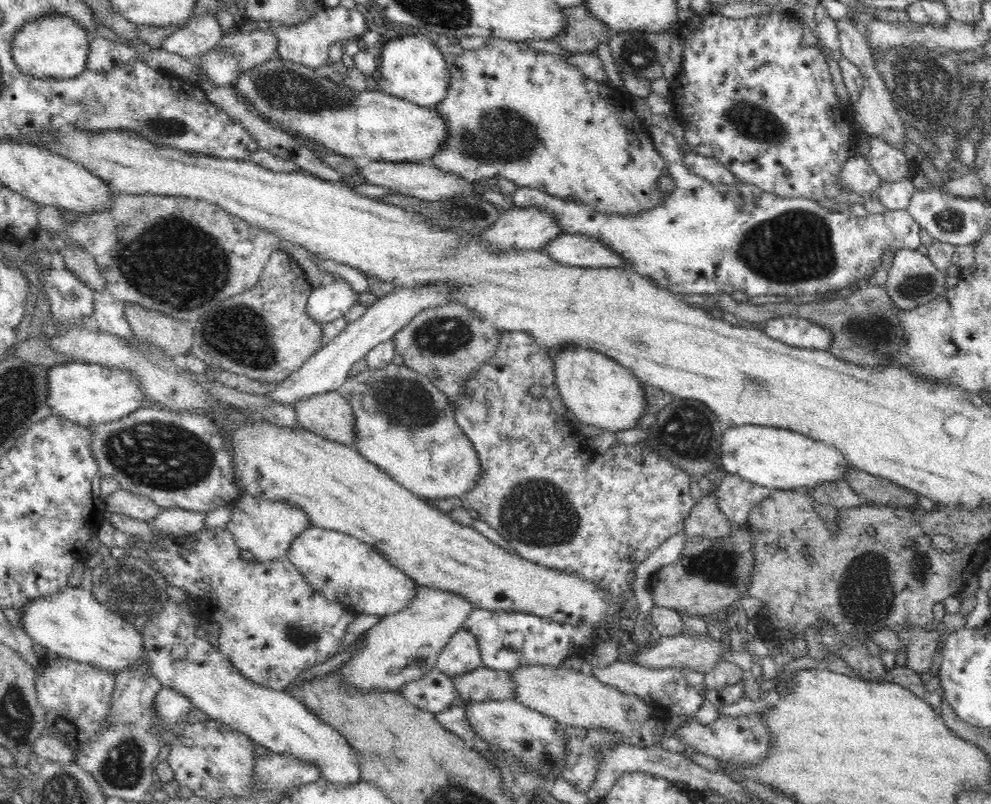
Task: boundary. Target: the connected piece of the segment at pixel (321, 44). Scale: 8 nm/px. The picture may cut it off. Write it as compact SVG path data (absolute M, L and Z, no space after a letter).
M338 4L334 8L322 6L302 24L296 26L280 26L273 30L273 34L279 39L279 46L272 59L282 59L291 63L300 63L312 69L322 71L329 64L327 50L335 43L346 43L354 39L360 39L368 31L368 13L365 9L347 9Z

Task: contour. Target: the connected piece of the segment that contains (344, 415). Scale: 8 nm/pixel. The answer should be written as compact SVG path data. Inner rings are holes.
M337 390L298 400L293 410L304 429L346 446L356 442L354 411Z

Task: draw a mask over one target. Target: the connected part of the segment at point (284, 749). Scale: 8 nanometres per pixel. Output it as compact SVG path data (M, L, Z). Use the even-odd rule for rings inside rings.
M168 600L158 616L152 616L142 628L143 645L151 673L164 687L183 694L194 707L206 713L208 719L227 724L238 732L242 732L258 746L265 746L272 753L290 754L306 763L314 763L320 767L326 781L347 785L361 780L354 749L343 736L329 724L322 722L303 702L296 700L286 690L274 690L250 681L236 670L228 658L223 657L219 648L196 636L196 620L192 609L183 602Z

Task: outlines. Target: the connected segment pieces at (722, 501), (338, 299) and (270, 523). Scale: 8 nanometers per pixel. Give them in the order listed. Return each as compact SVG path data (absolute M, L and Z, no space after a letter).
M728 474L717 488L718 509L732 525L746 525L749 523L752 506L772 492L771 488L754 484L735 474Z
M346 280L328 282L313 288L306 303L309 318L326 324L342 318L351 306L358 304L358 292L354 292Z
M240 495L233 503L232 520L228 524L236 545L242 550L248 550L256 556L258 562L275 561L284 557L290 543L305 528L312 526L308 515L294 505L280 502L280 500L264 500L257 496Z

